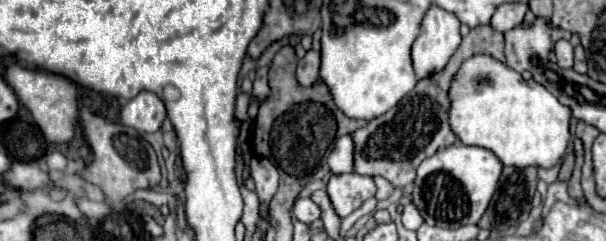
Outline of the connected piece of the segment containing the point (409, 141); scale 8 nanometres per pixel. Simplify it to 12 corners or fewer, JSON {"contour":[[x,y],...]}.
{"contour":[[477,26],[443,72],[353,134],[355,172],[393,186],[457,142],[451,78],[505,34]]}

